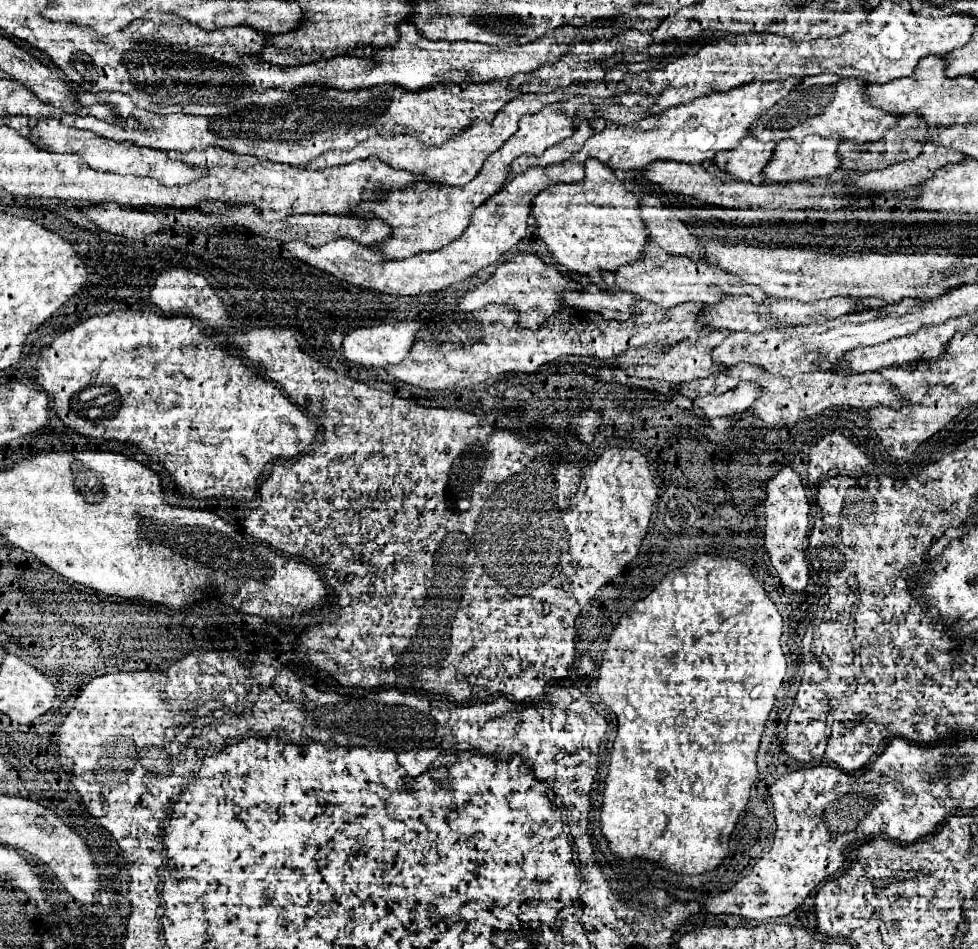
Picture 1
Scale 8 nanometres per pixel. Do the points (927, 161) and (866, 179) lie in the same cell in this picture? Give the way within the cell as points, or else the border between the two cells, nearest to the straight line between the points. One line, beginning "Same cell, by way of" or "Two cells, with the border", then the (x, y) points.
Same cell, by way of (900, 181)

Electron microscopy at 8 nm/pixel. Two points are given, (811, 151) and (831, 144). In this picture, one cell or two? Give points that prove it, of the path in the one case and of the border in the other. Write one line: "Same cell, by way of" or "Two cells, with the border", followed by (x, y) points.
Same cell, by way of (808, 147)

